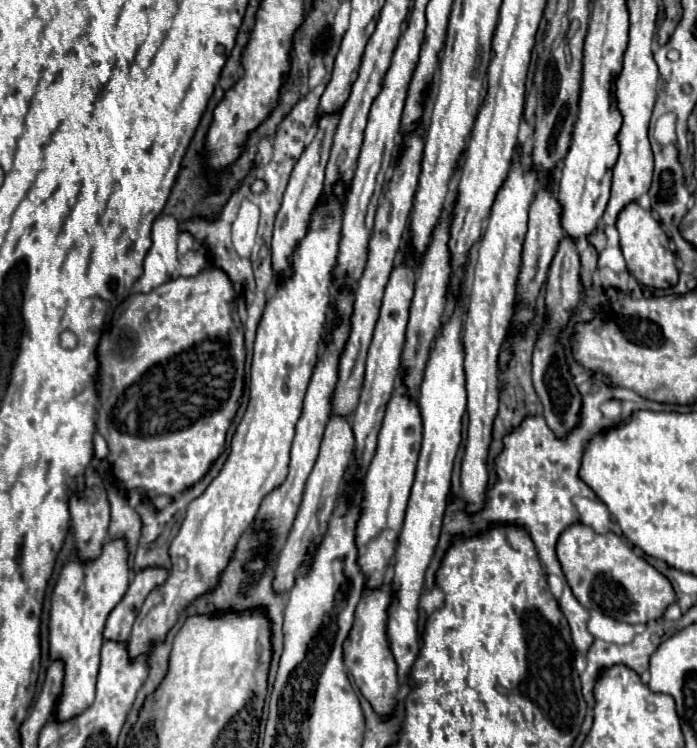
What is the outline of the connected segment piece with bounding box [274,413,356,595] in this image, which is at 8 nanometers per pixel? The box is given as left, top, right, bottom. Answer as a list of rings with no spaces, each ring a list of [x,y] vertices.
[[[334,413],[330,417],[328,425],[326,425],[326,431],[324,431],[324,437],[322,437],[322,445],[320,445],[320,455],[318,455],[318,459],[314,463],[312,473],[308,475],[306,491],[304,491],[302,503],[300,503],[296,521],[294,521],[294,525],[290,529],[290,535],[286,539],[280,555],[278,555],[274,589],[284,593],[284,595],[288,595],[288,591],[294,585],[294,571],[298,569],[300,563],[312,559],[310,551],[320,543],[320,537],[326,531],[326,523],[328,523],[328,519],[332,515],[332,509],[336,505],[336,495],[340,493],[340,487],[342,487],[342,481],[344,481],[344,473],[346,473],[346,469],[348,469],[348,465],[352,461],[352,445],[356,445],[356,441],[352,441],[350,419]]]

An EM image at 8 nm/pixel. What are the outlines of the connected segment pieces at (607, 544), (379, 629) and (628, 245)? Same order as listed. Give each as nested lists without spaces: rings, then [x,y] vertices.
[[[572,523],[556,543],[558,561],[574,597],[586,607],[624,623],[646,623],[662,617],[664,609],[676,601],[670,581],[648,561],[638,557],[616,533],[596,533],[584,523]]]
[[[392,581],[382,583],[376,589],[366,587],[360,597],[360,605],[356,607],[354,625],[344,641],[344,665],[352,673],[354,683],[358,685],[360,693],[372,703],[374,711],[380,715],[388,715],[394,709],[394,697],[398,693],[398,679],[396,679],[396,661],[392,657],[388,645],[388,605],[392,601]]]
[[[636,201],[628,203],[618,215],[616,229],[620,233],[620,247],[622,247],[630,275],[634,275],[640,283],[650,285],[650,287],[658,287],[658,289],[670,287],[678,281],[674,253],[668,249],[668,237],[648,209],[642,209]]]

